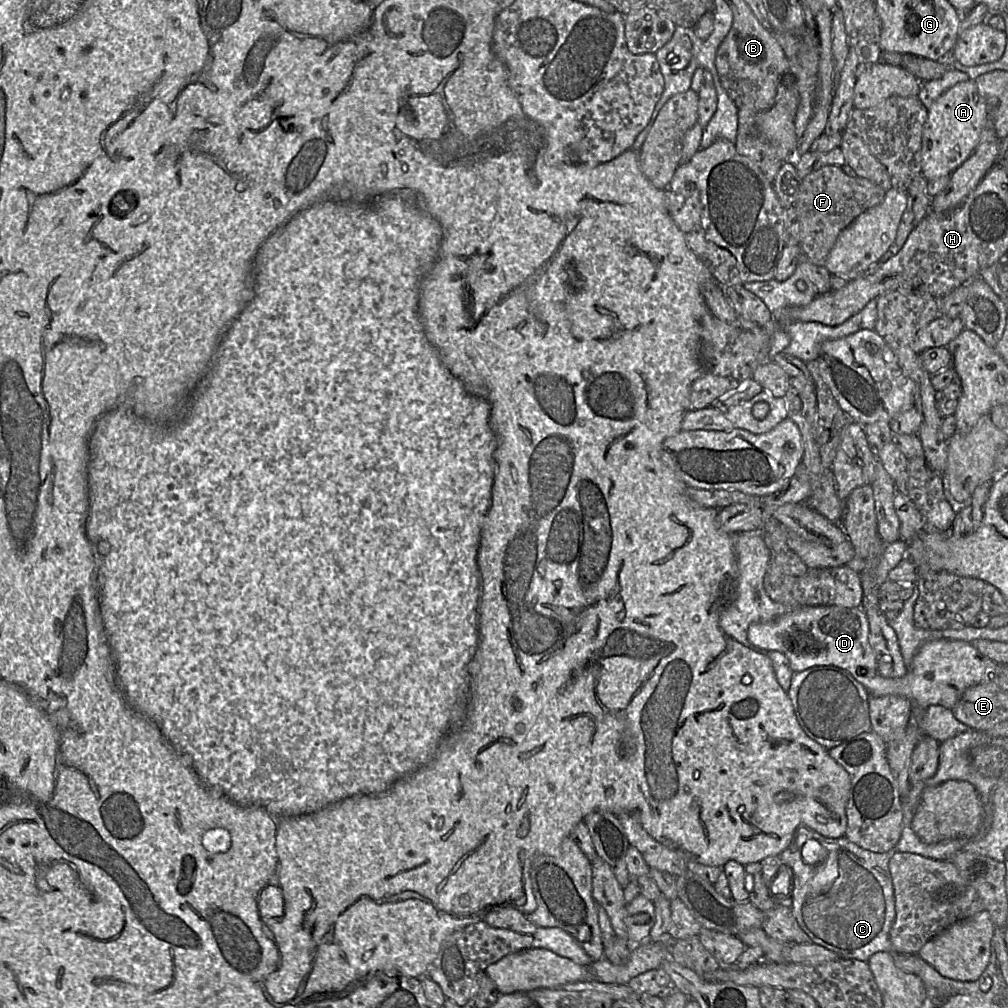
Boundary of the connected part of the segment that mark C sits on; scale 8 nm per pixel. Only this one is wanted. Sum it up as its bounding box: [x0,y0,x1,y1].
[778,827,896,962]

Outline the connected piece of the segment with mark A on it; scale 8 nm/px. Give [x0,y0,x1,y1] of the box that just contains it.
[921,79,988,181]

